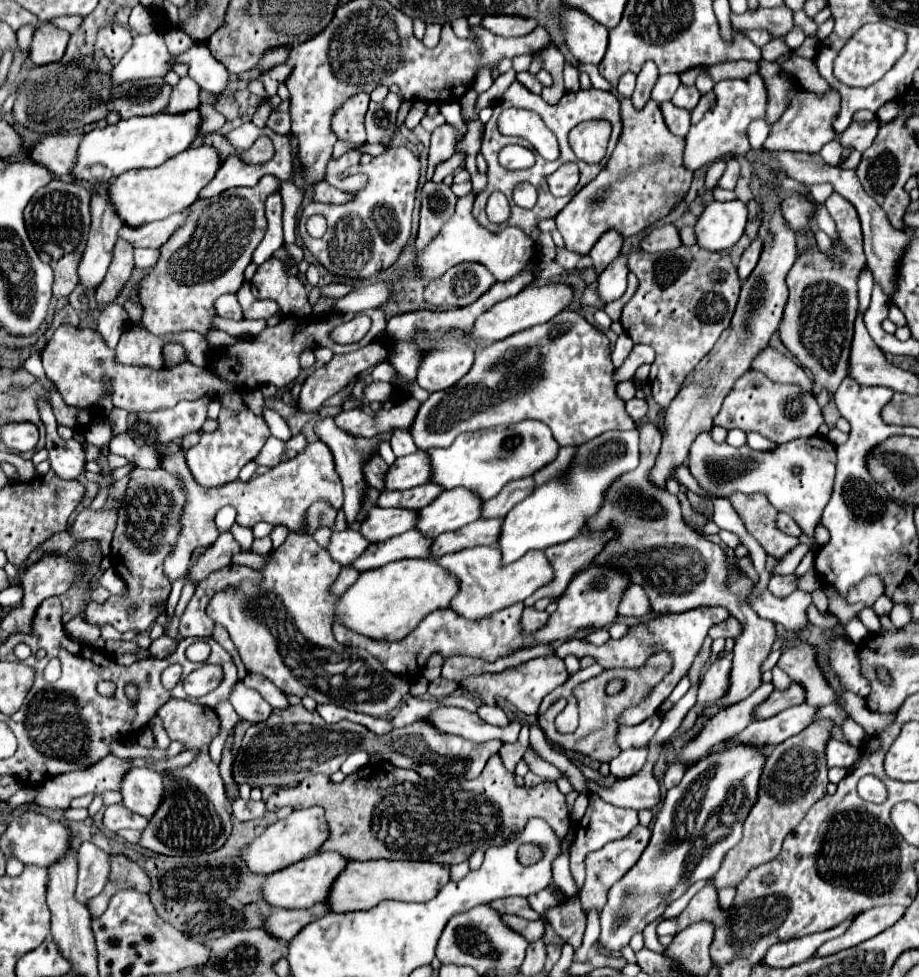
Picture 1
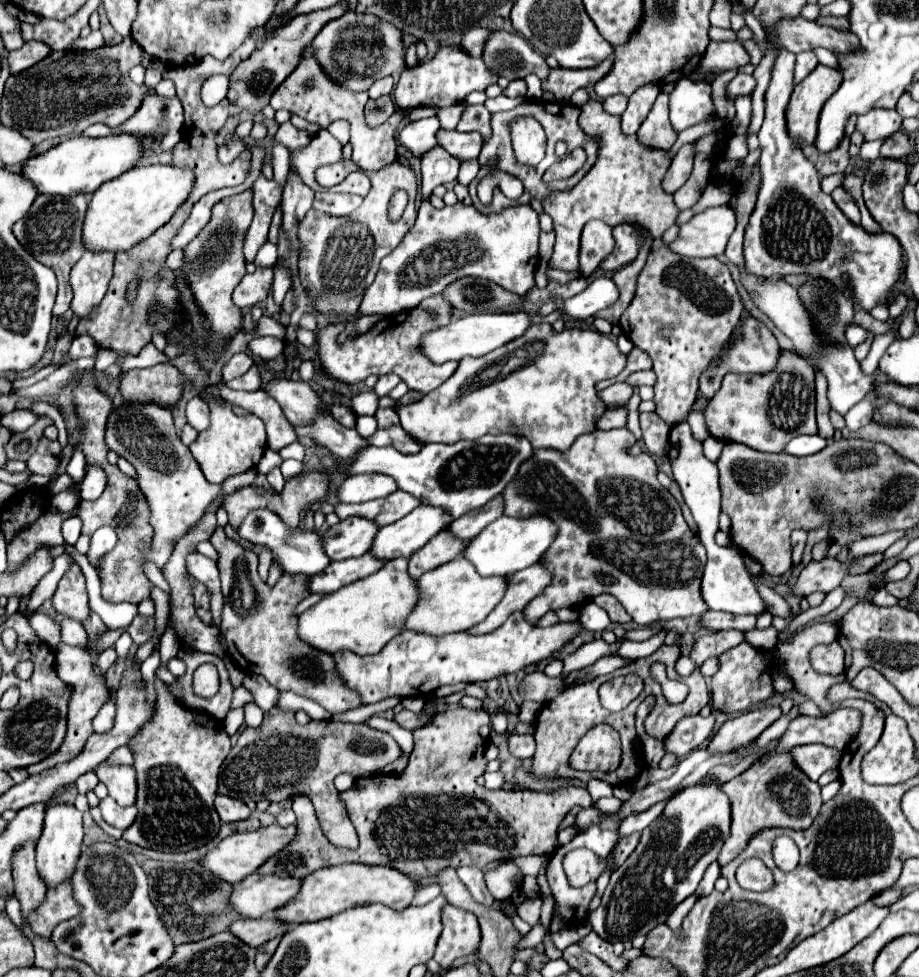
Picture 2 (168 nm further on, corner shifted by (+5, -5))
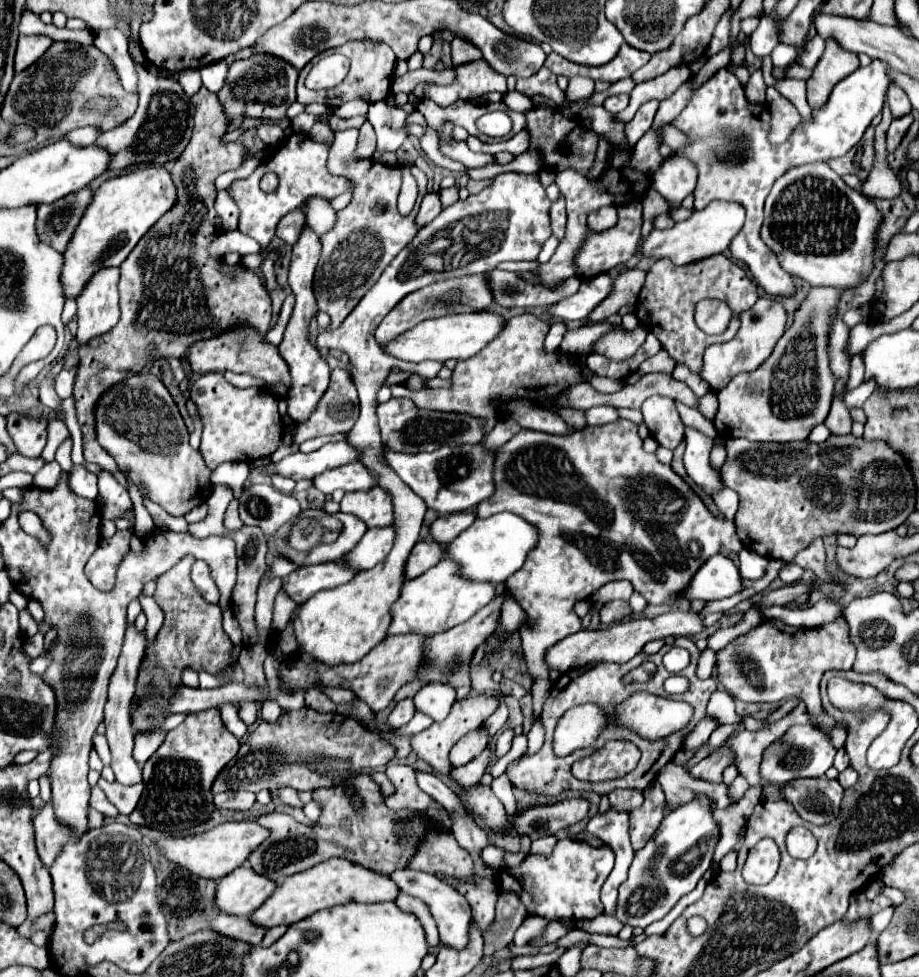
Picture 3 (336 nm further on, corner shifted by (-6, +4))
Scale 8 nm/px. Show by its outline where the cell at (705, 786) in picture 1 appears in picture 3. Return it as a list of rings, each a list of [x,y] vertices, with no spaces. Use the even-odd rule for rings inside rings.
[[[697,797],[691,803],[669,811],[655,831],[655,837],[635,853],[629,877],[619,887],[615,917],[625,925],[641,929],[665,917],[685,893],[695,889],[701,875],[711,867],[711,855],[717,841],[719,827],[707,797]]]

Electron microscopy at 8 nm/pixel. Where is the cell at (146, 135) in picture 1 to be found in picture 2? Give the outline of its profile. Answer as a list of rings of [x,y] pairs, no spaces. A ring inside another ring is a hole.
[[[112,134],[106,138],[74,136],[62,140],[58,146],[50,148],[42,156],[28,160],[24,164],[22,174],[42,194],[74,196],[78,192],[94,192],[104,182],[122,176],[130,168],[136,168],[138,162],[144,158],[144,154],[148,154],[154,148],[154,144],[156,140],[152,140],[152,136],[132,136],[132,134]]]

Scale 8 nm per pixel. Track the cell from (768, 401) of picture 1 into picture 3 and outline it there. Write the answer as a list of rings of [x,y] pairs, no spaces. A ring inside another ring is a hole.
[[[811,287],[807,297],[801,301],[799,309],[795,311],[795,319],[791,327],[783,333],[775,351],[769,355],[765,363],[753,373],[741,373],[731,383],[717,393],[719,397],[719,411],[713,419],[713,425],[719,437],[745,437],[749,441],[803,441],[811,433],[811,429],[825,421],[835,389],[835,375],[829,367],[827,355],[827,339],[831,331],[831,319],[837,317],[837,305],[841,299],[841,291],[835,287]]]

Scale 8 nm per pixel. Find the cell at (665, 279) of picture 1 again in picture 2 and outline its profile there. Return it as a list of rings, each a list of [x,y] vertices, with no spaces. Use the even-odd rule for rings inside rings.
[[[662,246],[648,254],[648,260],[642,272],[638,274],[636,296],[630,302],[630,306],[624,310],[620,318],[620,328],[624,336],[632,340],[634,346],[648,352],[650,358],[654,360],[654,368],[652,368],[656,374],[656,384],[654,384],[656,410],[654,412],[668,426],[674,426],[688,416],[690,406],[698,398],[700,374],[710,364],[710,360],[722,350],[722,346],[730,340],[734,328],[740,322],[742,312],[744,312],[744,306],[736,290],[736,284],[730,276],[730,270],[718,258],[688,258],[672,252],[668,246]]]

